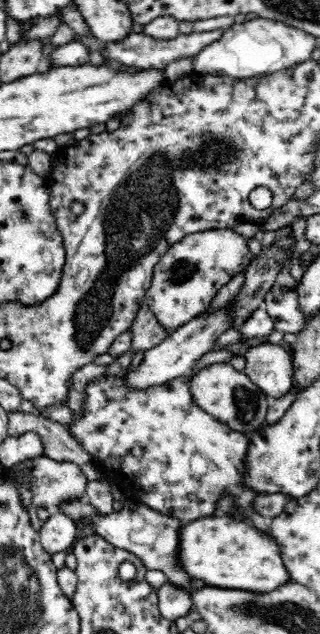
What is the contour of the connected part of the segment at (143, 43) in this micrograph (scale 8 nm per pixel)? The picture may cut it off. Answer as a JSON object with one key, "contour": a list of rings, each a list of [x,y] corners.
{"contour":[[[215,29],[205,32],[194,32],[189,34],[178,33],[174,39],[162,40],[144,35],[143,32],[130,32],[123,40],[119,42],[105,42],[105,49],[101,53],[103,59],[118,61],[121,65],[136,67],[137,69],[163,69],[169,63],[182,58],[192,58],[201,49],[208,47],[211,43],[218,41],[222,35],[223,29]]]}

